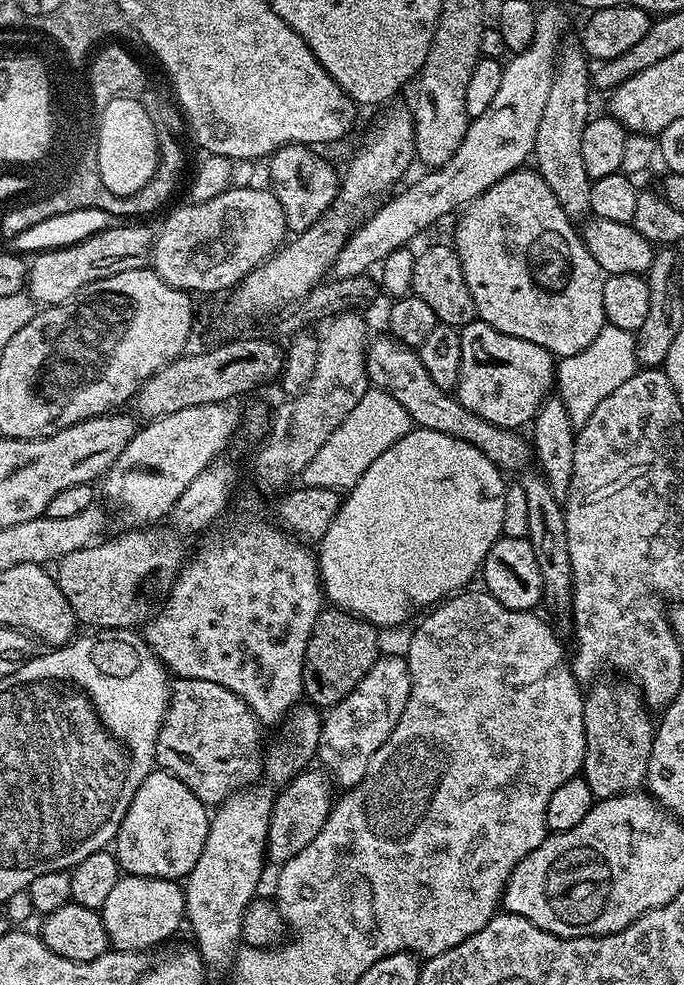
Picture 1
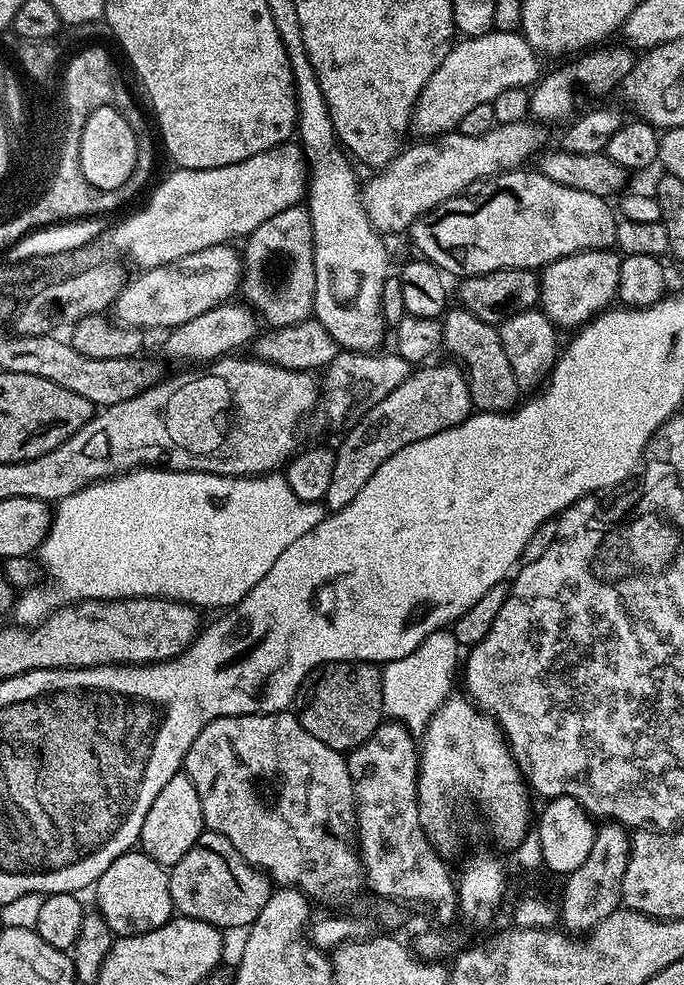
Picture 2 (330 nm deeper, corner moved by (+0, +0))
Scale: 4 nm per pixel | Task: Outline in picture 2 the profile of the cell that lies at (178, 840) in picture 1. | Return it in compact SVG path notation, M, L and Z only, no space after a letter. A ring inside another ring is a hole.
M177 774L162 786L162 790L158 790L158 798L154 798L150 810L146 810L146 822L142 822L138 844L147 856L154 858L154 862L171 866L179 862L194 842L198 842L203 831L204 815L198 790L194 790L194 782L190 782L187 774Z

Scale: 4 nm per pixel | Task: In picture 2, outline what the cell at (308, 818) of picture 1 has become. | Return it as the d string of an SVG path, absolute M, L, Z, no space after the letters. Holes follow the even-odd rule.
M207 830L200 833L198 842L182 854L179 862L171 865L168 881L172 907L179 915L213 924L221 930L244 930L255 924L274 891L272 881L248 864L225 836Z

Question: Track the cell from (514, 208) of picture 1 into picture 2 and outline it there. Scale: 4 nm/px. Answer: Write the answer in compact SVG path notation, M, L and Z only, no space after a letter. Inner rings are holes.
M601 250L575 252L572 256L563 256L562 259L547 265L539 273L539 307L548 315L548 319L561 329L579 329L595 316L599 316L617 299L620 261L621 257L615 251Z

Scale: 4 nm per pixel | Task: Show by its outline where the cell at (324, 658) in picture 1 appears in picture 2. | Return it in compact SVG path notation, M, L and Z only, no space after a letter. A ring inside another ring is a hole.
M339 660L321 664L312 669L302 692L304 705L298 709L300 724L318 742L326 742L336 752L347 754L378 730L382 723L384 703L382 702L381 669L375 664L361 660Z

